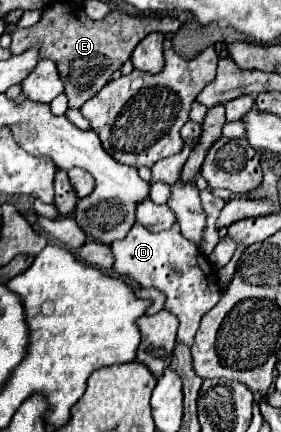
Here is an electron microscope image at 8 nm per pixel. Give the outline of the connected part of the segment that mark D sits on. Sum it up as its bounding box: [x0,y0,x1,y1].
[110,224,222,348]

